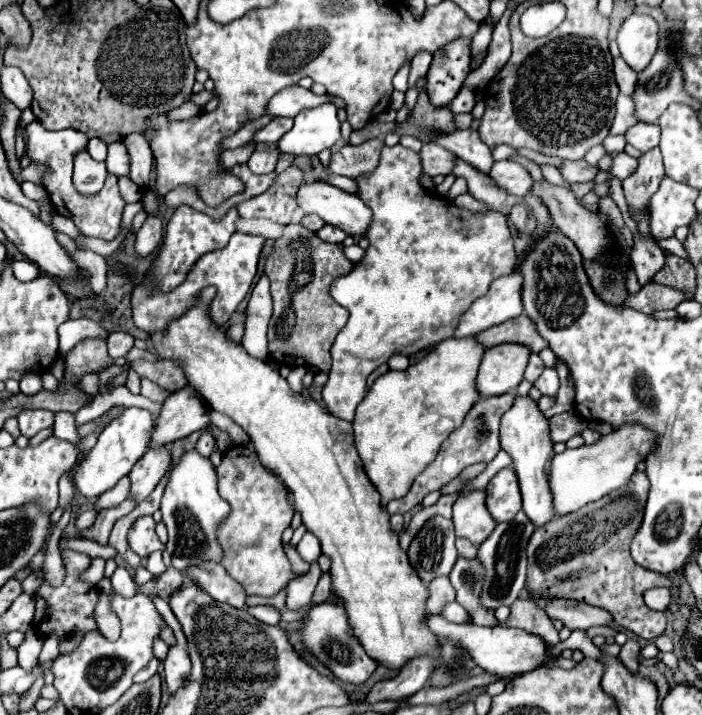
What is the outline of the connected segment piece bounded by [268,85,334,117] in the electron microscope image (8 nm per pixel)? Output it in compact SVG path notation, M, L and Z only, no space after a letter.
M298 85L282 89L280 93L276 93L276 97L272 97L272 101L268 103L268 115L274 117L296 117L302 109L310 109L322 103L334 101L332 95L314 95L308 89L302 89Z

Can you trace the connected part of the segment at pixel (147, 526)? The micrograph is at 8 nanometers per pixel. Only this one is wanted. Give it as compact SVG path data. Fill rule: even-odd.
M142 517L140 521L136 521L136 525L132 525L132 529L128 533L130 547L142 559L148 559L154 551L164 549L164 545L160 543L160 539L154 533L154 527L156 527L156 521L152 517Z

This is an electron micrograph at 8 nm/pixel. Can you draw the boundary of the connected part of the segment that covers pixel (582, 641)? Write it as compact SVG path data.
M572 631L572 635L564 641L564 645L568 649L580 649L586 657L592 657L592 659L602 659L602 651L584 635L584 631Z

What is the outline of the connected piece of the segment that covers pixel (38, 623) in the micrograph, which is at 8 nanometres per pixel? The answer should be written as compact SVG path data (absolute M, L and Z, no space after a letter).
M72 549L62 551L62 561L66 569L66 577L60 587L48 585L48 581L42 581L42 585L36 591L36 615L34 615L34 627L38 633L48 637L50 633L60 639L60 653L68 655L72 653L86 633L98 631L98 625L94 621L94 609L98 603L98 587L90 585L80 579L82 571L90 567L92 559L86 553L78 553Z

